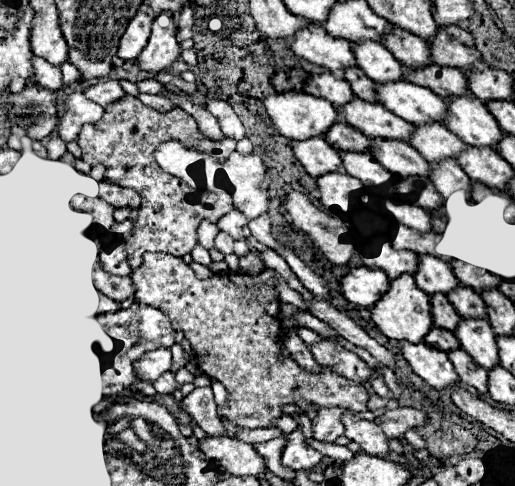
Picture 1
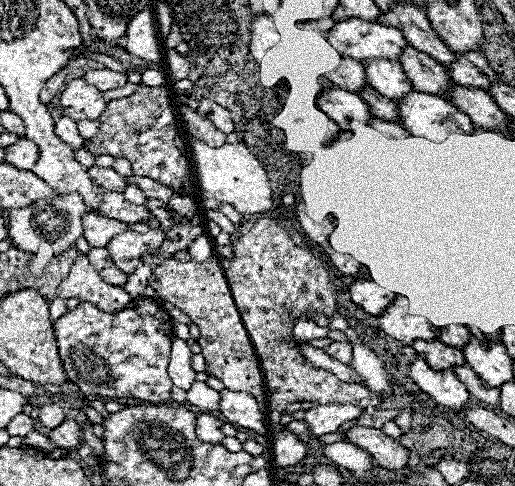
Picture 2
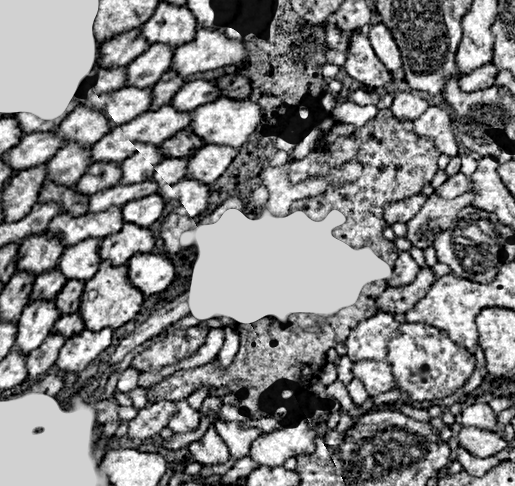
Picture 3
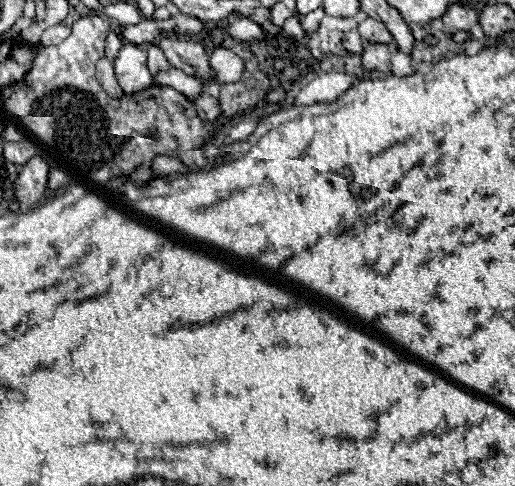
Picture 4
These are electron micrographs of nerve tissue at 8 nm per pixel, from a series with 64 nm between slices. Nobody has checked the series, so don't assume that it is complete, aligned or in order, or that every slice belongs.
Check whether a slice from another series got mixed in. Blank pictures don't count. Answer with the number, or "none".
4

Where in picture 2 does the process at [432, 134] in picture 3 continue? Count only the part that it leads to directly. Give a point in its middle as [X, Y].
[84, 102]

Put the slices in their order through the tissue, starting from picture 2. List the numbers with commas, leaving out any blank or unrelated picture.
2, 1, 3

